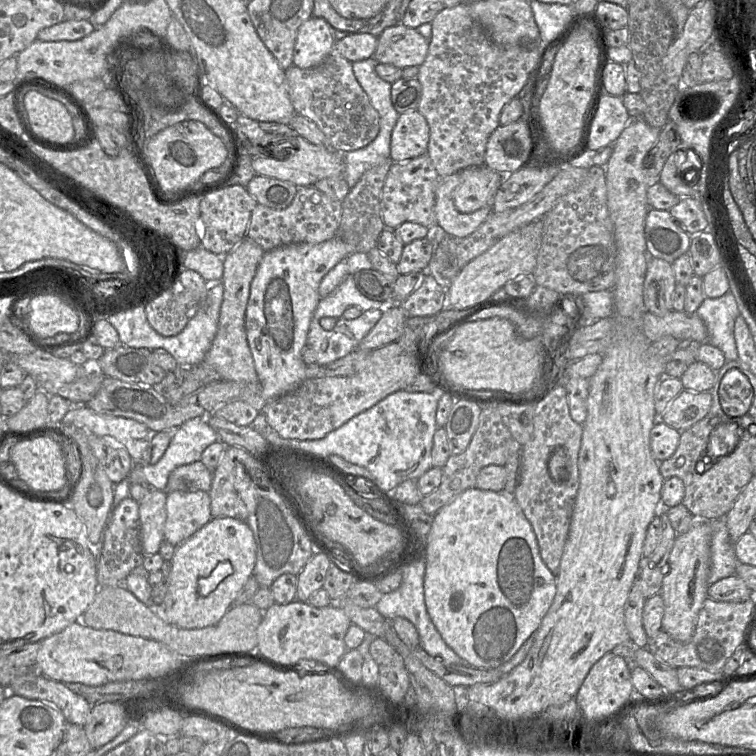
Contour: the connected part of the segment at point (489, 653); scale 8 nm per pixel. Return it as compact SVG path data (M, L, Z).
M469 488L433 515L425 539L424 600L445 643L466 664L495 669L511 659L538 629L556 595L556 577L543 562L536 535L513 495Z

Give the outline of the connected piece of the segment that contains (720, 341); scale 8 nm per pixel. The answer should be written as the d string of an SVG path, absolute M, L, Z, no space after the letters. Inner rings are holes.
M733 294L705 298L696 313L707 328L707 342L720 349L726 361L738 360L734 323L740 314Z

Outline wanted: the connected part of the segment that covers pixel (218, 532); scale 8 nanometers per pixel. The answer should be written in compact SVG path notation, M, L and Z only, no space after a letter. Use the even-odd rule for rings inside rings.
M217 517L176 546L167 580L167 594L160 605L149 608L165 622L184 629L216 624L233 606L256 561L256 543L249 525L233 517Z

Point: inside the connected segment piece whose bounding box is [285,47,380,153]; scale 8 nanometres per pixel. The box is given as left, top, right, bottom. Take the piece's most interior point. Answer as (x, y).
(329, 95)

